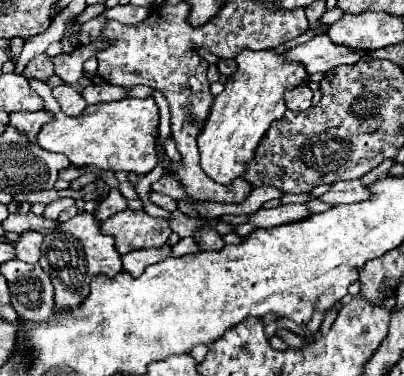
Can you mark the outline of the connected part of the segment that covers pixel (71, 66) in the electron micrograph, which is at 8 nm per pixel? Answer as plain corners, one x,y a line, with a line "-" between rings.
99,37
89,45
81,45
77,47
73,53
61,53
57,57
53,57
53,67
55,73
63,79
63,83
73,85
81,79
81,65
91,59
95,53
109,46
109,41
105,37

